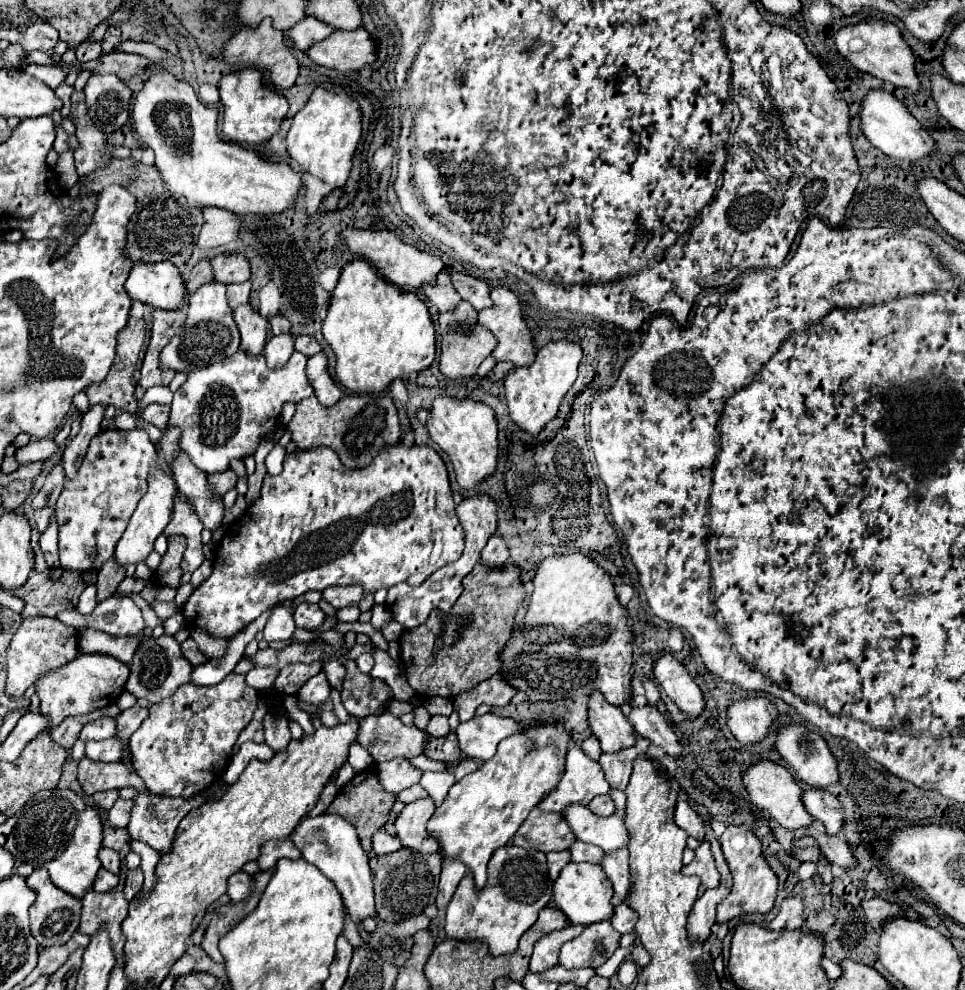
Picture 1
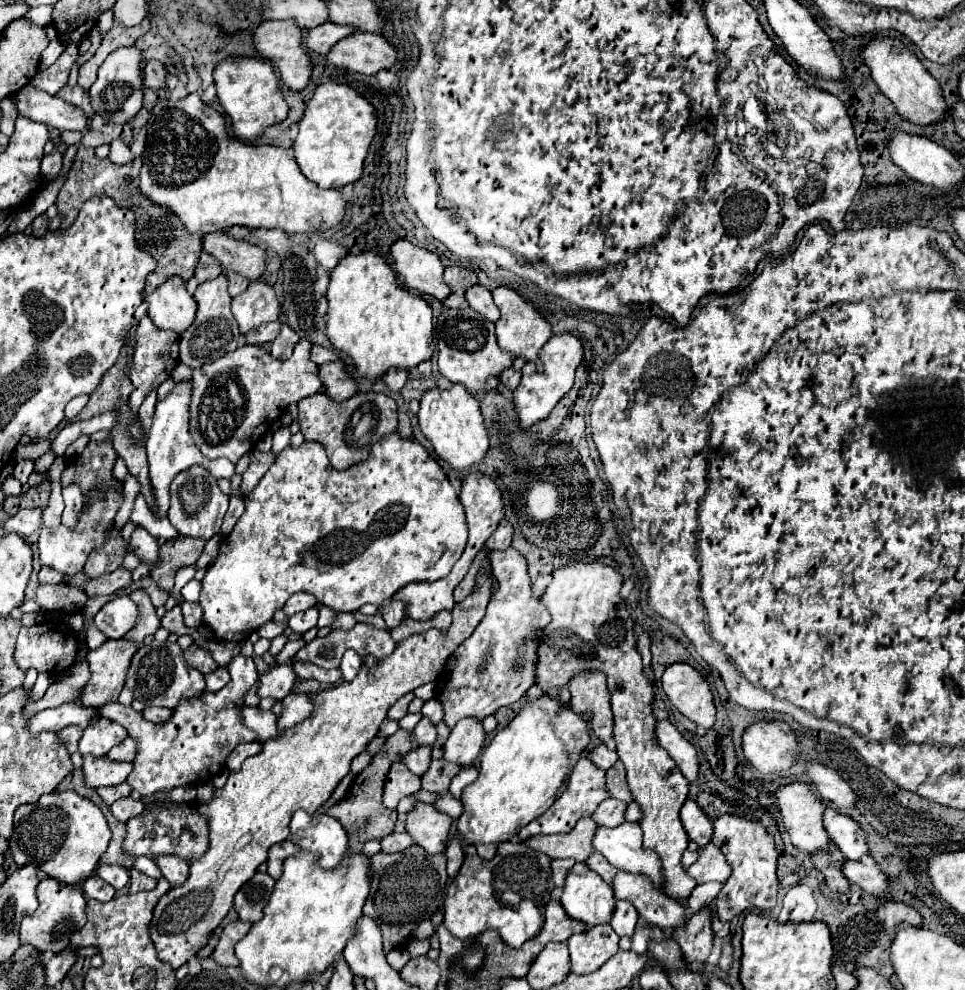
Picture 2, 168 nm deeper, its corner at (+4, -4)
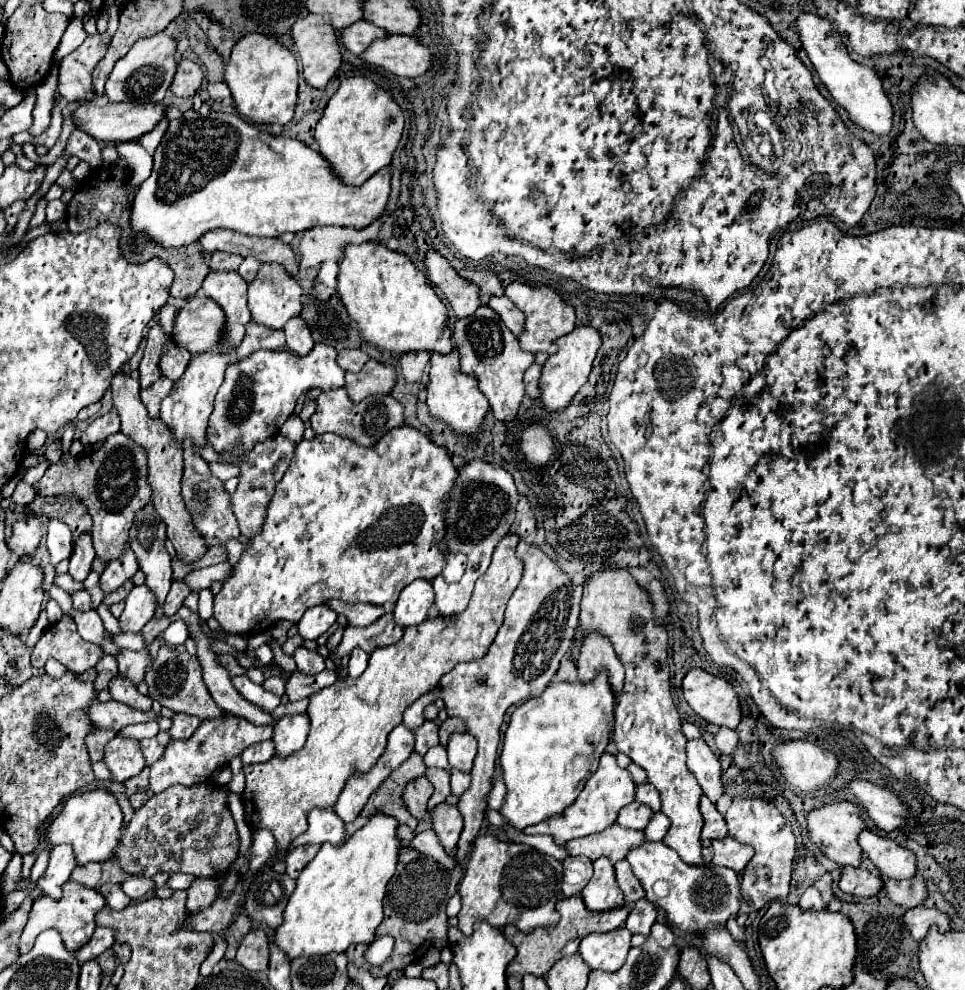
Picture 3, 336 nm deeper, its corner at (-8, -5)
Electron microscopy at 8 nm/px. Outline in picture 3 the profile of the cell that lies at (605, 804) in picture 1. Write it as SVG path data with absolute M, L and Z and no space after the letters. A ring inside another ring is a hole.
M634 801L634 803L630 803L630 805L620 809L620 813L616 817L616 823L620 827L644 831L644 827L648 825L648 817L652 817L652 809L648 809L646 805Z

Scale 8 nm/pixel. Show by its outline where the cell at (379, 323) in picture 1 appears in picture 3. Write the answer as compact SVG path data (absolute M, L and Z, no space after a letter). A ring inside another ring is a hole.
M374 241L346 245L338 271L338 295L368 345L398 355L410 351L448 355L452 351L452 331L446 322L448 309L424 273L418 271L406 255Z

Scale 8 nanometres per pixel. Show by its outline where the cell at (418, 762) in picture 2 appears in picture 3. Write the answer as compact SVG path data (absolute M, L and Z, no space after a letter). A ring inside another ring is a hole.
M428 767L426 777L434 785L434 795L428 801L428 809L432 809L432 805L442 803L450 795L450 771L438 769L438 767Z

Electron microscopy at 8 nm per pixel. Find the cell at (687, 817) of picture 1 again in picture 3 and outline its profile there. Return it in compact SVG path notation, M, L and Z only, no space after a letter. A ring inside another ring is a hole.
M702 795L700 811L702 811L702 817L704 817L702 839L724 839L724 837L728 835L728 831L726 831L726 821L724 821L724 817L718 813L716 805L714 805L706 795Z

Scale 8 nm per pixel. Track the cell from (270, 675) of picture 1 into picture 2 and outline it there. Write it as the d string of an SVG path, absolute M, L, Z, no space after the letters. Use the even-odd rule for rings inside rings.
M282 664L282 666L276 666L276 668L268 670L266 674L262 674L258 678L258 682L260 682L260 690L258 690L260 698L284 700L292 692L296 674L290 668L290 664Z

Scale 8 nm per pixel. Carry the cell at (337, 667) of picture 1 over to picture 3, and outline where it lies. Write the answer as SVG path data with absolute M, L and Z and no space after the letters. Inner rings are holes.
M298 647L292 657L294 657L298 669L302 673L306 673L306 675L316 675L316 673L320 673L320 671L326 669L324 657L318 651L308 651L306 647Z

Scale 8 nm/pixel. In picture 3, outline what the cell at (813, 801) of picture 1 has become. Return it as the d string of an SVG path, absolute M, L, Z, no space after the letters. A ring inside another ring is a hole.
M870 829L858 833L858 845L862 853L876 865L882 877L890 879L908 879L916 873L914 853L900 847L896 841L880 837Z

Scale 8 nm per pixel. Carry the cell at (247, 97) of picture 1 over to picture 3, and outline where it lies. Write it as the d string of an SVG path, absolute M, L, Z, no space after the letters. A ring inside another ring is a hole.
M258 33L244 35L232 49L224 79L242 117L264 125L286 125L292 121L298 99L298 65L294 55L278 41L272 41L272 37L260 37Z

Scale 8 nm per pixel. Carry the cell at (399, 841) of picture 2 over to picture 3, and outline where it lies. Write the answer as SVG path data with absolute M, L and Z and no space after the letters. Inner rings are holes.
M430 829L430 831L422 831L422 833L416 833L416 835L412 837L410 845L412 845L416 851L424 853L424 855L432 855L438 863L442 863L442 865L448 867L448 869L452 869L452 865L458 863L454 857L450 857L450 855L444 853L444 849L442 849L442 845L438 843L438 837L436 837L436 833L434 833L432 829Z

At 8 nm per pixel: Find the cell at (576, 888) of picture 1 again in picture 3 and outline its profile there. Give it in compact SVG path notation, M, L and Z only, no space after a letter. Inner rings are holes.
M606 857L594 861L594 875L582 889L582 899L590 911L612 911L624 907L624 897L616 885L612 863Z

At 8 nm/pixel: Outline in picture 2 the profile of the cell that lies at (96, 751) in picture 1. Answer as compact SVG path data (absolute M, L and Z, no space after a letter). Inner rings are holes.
M126 738L124 742L120 742L118 746L114 746L106 756L110 760L124 760L124 762L132 762L136 758L136 752L138 752L138 744L134 738Z

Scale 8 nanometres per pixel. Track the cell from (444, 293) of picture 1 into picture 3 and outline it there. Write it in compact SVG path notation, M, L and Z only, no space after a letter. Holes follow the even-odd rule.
M484 269L484 271L460 271L460 277L472 281L474 285L478 285L480 301L484 305L488 303L490 295L504 295L504 287L500 285L498 277L492 271L488 271L488 269Z

